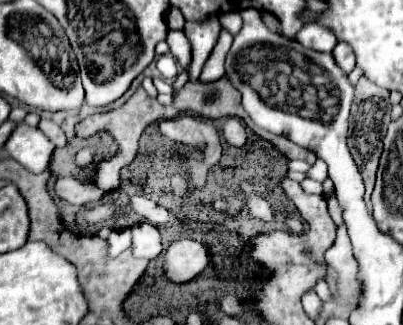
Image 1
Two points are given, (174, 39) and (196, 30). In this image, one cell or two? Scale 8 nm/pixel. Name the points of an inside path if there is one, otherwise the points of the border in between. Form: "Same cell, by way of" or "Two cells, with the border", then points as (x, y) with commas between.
Two cells, with the border (183, 29), (185, 31), (185, 34), (188, 36), (190, 43), (192, 44), (191, 62), (188, 68), (186, 69)

